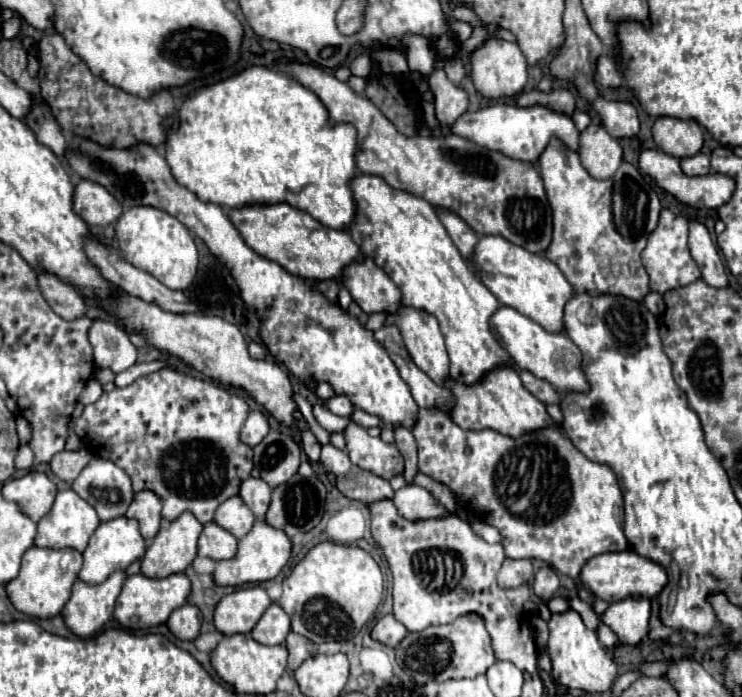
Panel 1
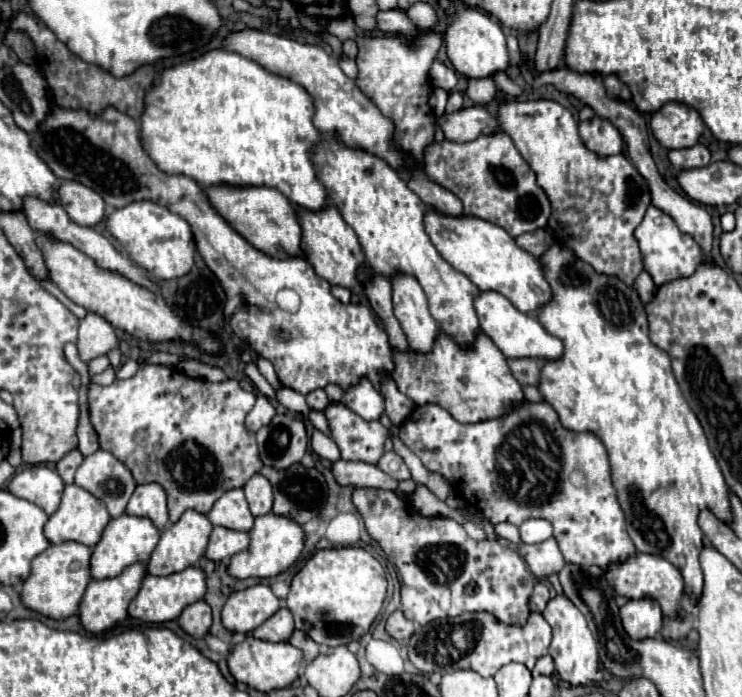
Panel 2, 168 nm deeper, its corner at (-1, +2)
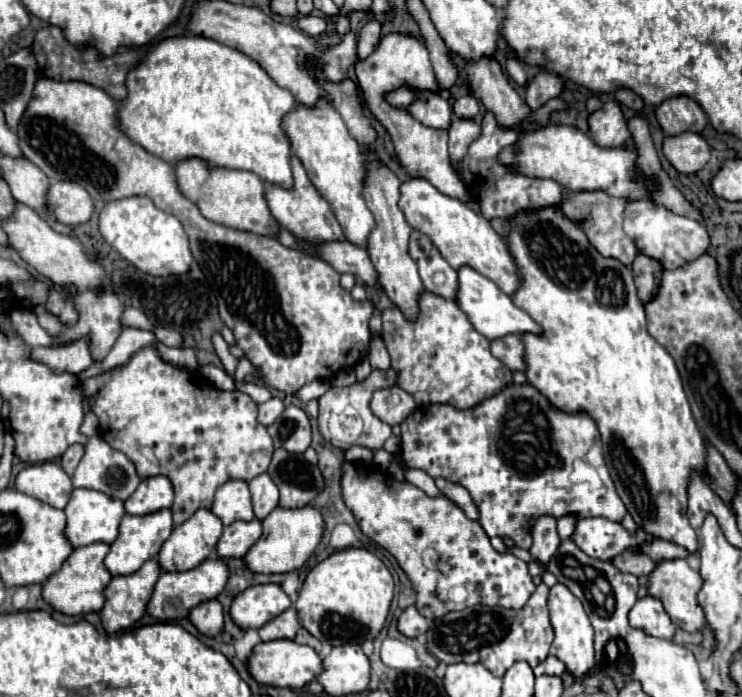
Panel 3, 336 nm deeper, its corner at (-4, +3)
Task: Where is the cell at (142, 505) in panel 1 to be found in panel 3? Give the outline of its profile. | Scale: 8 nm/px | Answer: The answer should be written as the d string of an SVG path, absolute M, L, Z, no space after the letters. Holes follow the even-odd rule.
M167 477L143 479L137 491L125 501L125 511L129 515L149 515L159 509L169 509L173 505L173 489Z

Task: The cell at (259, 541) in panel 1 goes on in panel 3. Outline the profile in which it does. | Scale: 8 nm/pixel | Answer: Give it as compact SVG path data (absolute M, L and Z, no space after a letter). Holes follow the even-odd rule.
M275 507L261 523L263 523L261 539L243 557L245 567L253 573L287 573L299 569L315 551L323 535L323 517L313 507L307 509Z

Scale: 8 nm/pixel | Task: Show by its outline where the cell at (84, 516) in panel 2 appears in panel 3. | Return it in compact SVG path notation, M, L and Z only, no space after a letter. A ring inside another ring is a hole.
M73 489L71 499L65 507L65 517L67 517L65 537L73 547L83 547L91 543L113 543L123 515L125 515L123 501L107 497L105 493L99 493L93 489Z

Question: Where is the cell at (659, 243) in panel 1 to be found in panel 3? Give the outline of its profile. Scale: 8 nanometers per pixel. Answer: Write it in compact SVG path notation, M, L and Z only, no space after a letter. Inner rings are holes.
M639 199L639 201L627 203L623 229L635 241L637 249L647 257L657 259L663 265L663 269L677 269L685 261L701 257L709 247L709 235L705 227L701 227L697 221L689 217L677 215L661 205L655 205L651 199L647 201Z

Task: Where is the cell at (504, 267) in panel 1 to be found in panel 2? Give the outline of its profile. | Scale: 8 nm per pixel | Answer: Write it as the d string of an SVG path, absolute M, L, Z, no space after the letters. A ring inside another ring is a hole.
M434 208L424 214L426 232L442 254L442 258L452 264L458 272L466 274L472 284L480 290L496 290L504 294L520 312L534 314L542 304L550 300L550 286L544 280L538 258L520 250L514 238L500 226L472 216L446 216Z

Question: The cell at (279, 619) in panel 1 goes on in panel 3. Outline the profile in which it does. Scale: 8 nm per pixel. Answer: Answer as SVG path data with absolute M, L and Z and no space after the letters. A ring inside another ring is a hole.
M289 607L287 611L283 611L279 617L271 619L267 625L263 625L259 629L259 637L261 641L275 641L275 639L293 639L295 633L299 629L299 619L297 619L297 611L293 607Z

